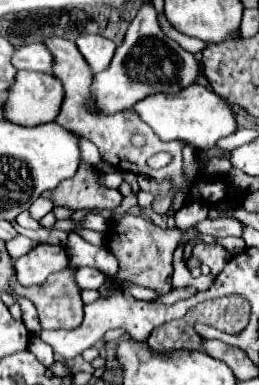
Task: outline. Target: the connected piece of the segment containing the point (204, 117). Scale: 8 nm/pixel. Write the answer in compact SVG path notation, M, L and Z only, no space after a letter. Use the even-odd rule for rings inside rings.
M197 83L193 87L181 89L177 93L149 95L135 105L135 111L139 113L141 119L145 119L145 123L163 141L181 139L181 141L191 143L195 149L209 149L219 139L235 133L235 129L237 129L237 121L235 121L235 113L231 109L231 105L223 97L215 95L213 91L209 91L207 87L197 85Z

